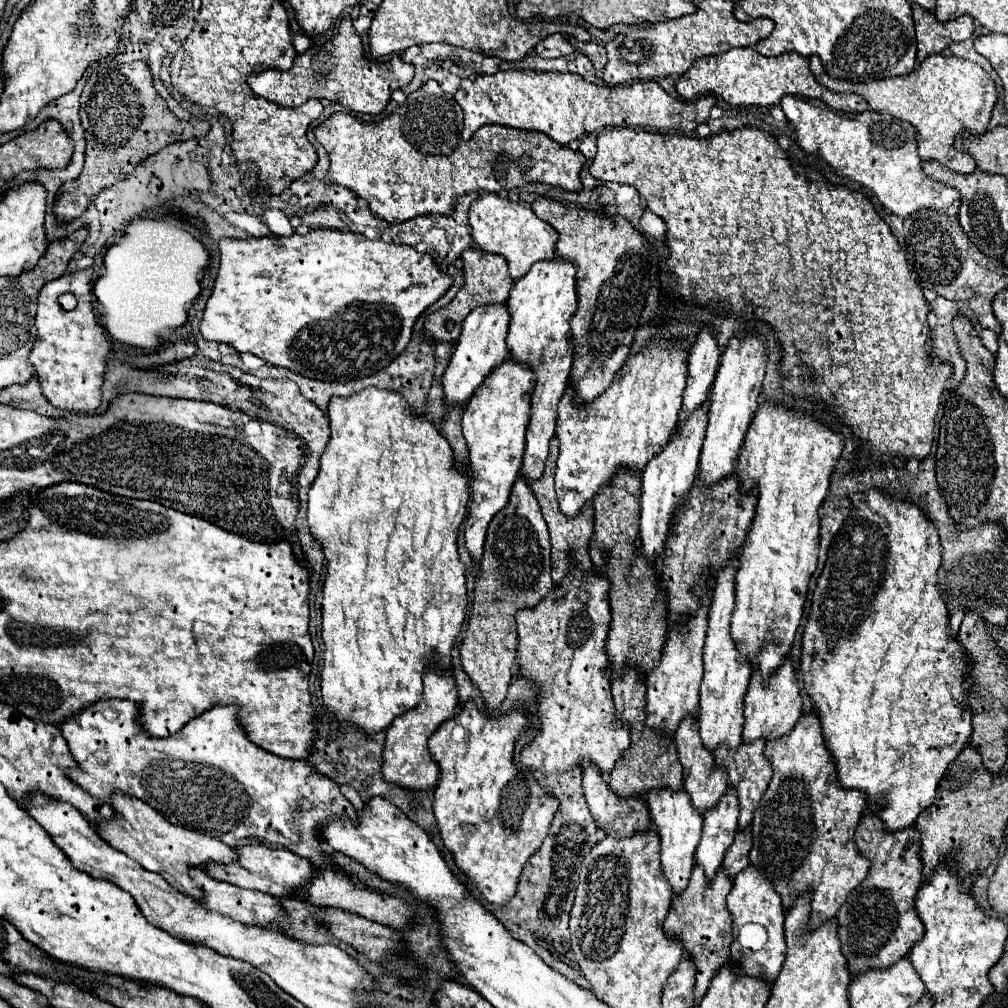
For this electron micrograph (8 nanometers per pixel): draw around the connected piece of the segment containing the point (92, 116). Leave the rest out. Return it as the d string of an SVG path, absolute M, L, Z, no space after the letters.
M101 58L91 64L89 78L81 94L79 116L87 138L85 166L81 176L65 182L57 194L55 216L63 222L79 218L97 192L129 176L131 170L147 156L167 144L205 136L211 128L205 120L181 120L167 108L167 102L153 88L153 76L145 60L117 64L109 58Z

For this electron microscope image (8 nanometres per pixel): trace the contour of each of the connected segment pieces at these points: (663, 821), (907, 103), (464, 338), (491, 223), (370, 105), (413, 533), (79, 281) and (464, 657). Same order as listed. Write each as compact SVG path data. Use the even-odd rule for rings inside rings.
M655 788L655 792L647 794L647 806L653 826L661 836L661 866L665 878L671 882L673 892L681 892L687 888L695 862L695 848L701 840L701 812L697 808L691 808L691 798L683 788L679 792L659 792L659 788Z
M931 54L925 62L921 62L915 72L907 76L895 76L887 80L869 80L869 82L853 82L853 80L835 80L827 76L823 62L819 56L811 56L811 72L813 76L833 92L855 92L861 94L875 112L887 112L901 120L911 122L917 128L919 156L921 160L939 160L943 166L967 174L975 172L975 160L967 152L957 152L953 142L959 132L981 134L989 126L991 110L997 102L997 88L991 76L965 58Z
M491 304L475 308L463 322L463 330L459 340L455 342L451 362L443 374L445 402L447 404L463 404L467 402L475 390L483 384L489 372L507 360L507 344L503 344L503 336L507 336L507 304Z
M483 194L475 202L471 202L469 226L475 244L483 252L505 256L513 280L521 278L531 268L531 264L555 258L555 242L559 236L557 230L551 224L539 220L531 210L531 204L527 204L525 200L501 198L499 194Z
M345 16L339 24L339 32L333 34L323 46L311 46L307 52L299 54L293 62L293 66L283 72L283 70L265 70L265 72L259 72L259 74L251 74L247 78L251 90L269 100L269 102L275 102L279 106L301 106L305 100L309 98L327 98L327 100L333 100L333 102L339 102L347 108L351 108L353 112L363 112L363 114L381 114L389 102L389 96L393 90L397 88L403 88L411 82L413 78L413 64L407 64L403 62L399 56L391 56L387 62L373 62L369 58L361 58L361 38L357 36L355 28L353 28L353 20L351 16Z
M375 386L363 388L351 396L333 396L327 406L327 418L331 426L331 440L321 454L319 474L309 490L309 510L307 520L315 540L323 546L327 560L327 578L323 584L323 600L321 600L321 638L323 638L323 670L321 670L321 694L329 710L339 720L349 720L357 724L365 734L373 736L393 722L399 714L407 712L409 706L419 704L423 692L423 672L429 664L439 664L443 668L451 668L451 646L459 634L461 622L465 618L465 566L457 554L457 530L465 516L467 500L469 500L469 480L465 472L457 466L453 450L447 438L441 432L435 432L435 424L427 420L423 414L415 414L403 396L381 390Z
M93 268L77 270L65 274L63 278L47 282L39 292L39 310L35 318L37 326L37 342L31 350L29 362L33 364L43 396L61 410L75 412L91 412L101 404L101 384L103 374L107 370L107 354L111 350L111 338L105 328L99 324L93 308ZM63 292L71 292L77 296L79 304L73 312L65 312L57 296Z
M517 478L507 506L491 520L487 528L485 550L473 592L471 618L459 646L461 664L469 678L481 688L489 710L503 702L511 682L511 668L515 666L517 656L515 612L537 606L539 600L543 600L551 590L553 580L547 524L531 488L523 478Z

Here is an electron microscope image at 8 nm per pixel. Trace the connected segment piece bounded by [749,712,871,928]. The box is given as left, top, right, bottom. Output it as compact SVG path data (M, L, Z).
M815 712L803 714L783 740L767 744L765 756L771 760L773 776L751 822L753 848L749 860L775 884L785 910L805 888L815 888L809 924L817 928L835 918L849 892L871 868L855 844L855 828L867 810L867 796L861 790L841 788L835 760L825 746Z

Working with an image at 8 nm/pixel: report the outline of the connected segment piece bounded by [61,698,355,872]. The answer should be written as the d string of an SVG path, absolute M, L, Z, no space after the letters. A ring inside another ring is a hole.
M117 698L99 700L61 722L61 734L77 762L75 768L67 770L67 776L91 796L107 800L113 790L123 790L155 808L171 824L217 836L231 848L245 844L287 848L295 854L307 856L321 872L335 868L335 862L319 848L319 826L323 826L327 818L341 818L343 814L355 820L353 804L339 792L339 786L331 778L319 774L315 766L305 760L279 758L253 744L239 724L239 710L233 706L217 706L203 712L171 738L153 738L139 724L139 706L135 702Z

